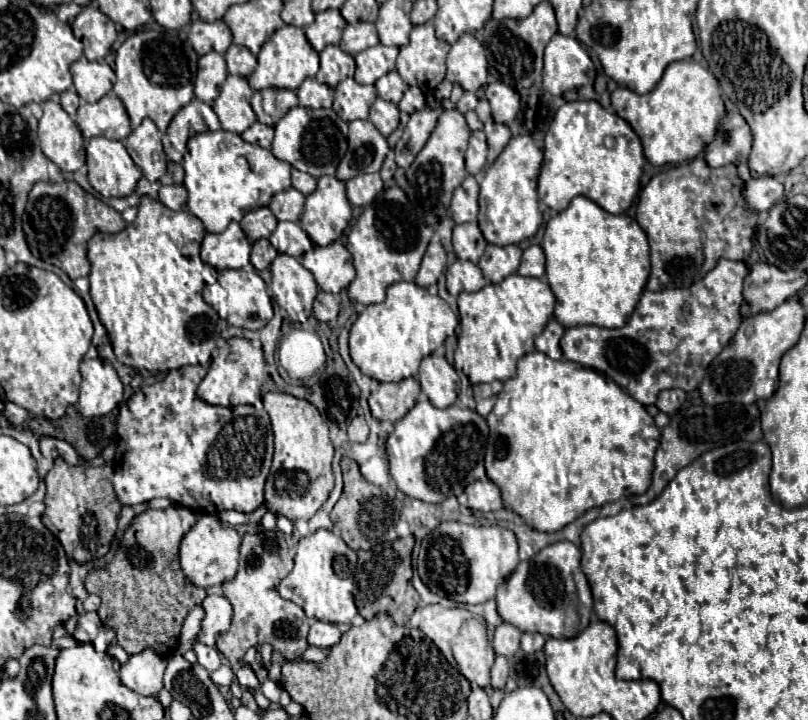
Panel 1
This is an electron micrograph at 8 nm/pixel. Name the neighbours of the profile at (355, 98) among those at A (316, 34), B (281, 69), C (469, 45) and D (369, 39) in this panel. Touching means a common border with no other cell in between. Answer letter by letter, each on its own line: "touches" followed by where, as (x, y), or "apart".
A: apart
B: apart
C: apart
D: apart

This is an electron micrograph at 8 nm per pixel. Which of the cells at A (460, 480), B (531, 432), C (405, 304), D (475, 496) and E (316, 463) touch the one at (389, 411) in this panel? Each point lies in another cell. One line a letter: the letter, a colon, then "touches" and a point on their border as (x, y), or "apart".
A: touches (409, 409)
B: apart
C: touches (398, 381)
D: apart
E: apart

